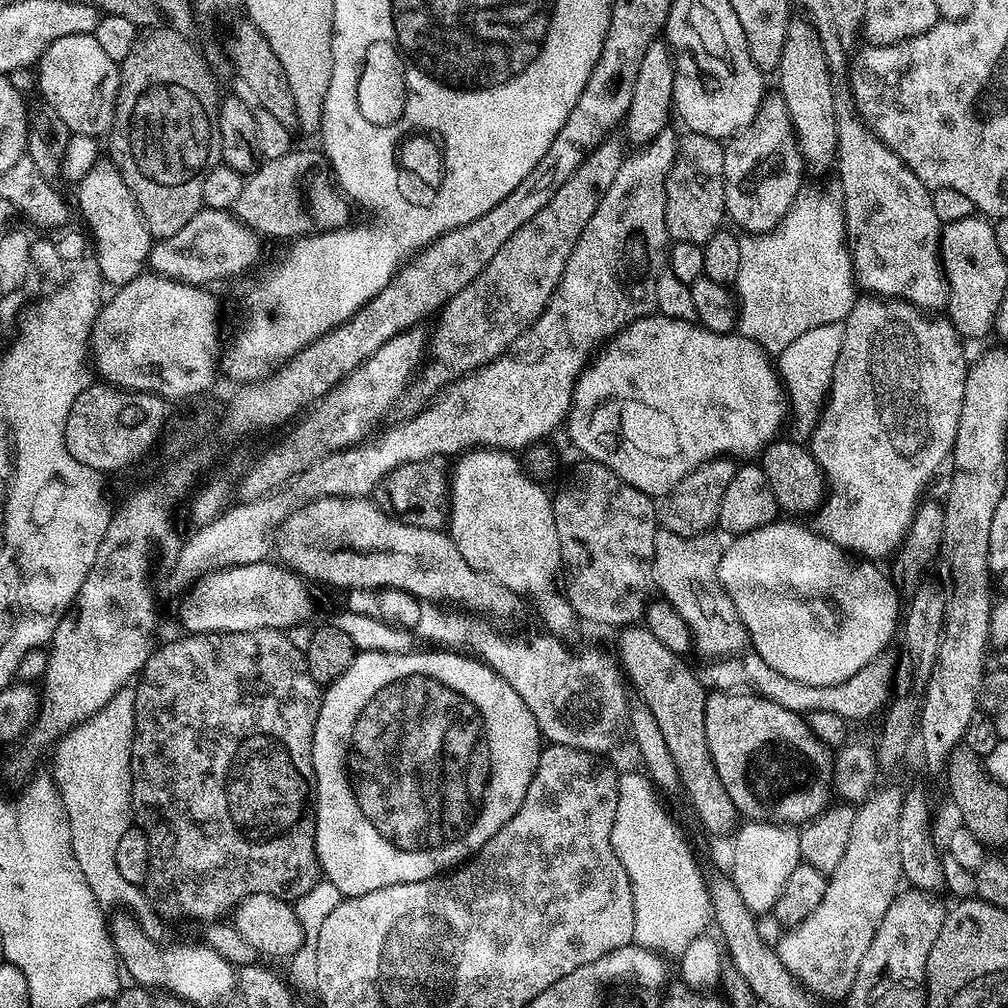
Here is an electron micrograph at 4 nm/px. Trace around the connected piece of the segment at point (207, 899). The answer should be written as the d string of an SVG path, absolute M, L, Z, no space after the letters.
M263 628L262 630L246 630L245 632L194 632L180 634L177 640L164 644L155 649L152 655L144 663L144 671L140 673L134 684L136 697L134 698L133 714L133 742L132 742L132 797L131 815L134 817L135 827L141 828L150 842L150 866L146 881L146 893L152 907L165 921L170 920L204 920L203 922L216 922L233 911L237 904L244 901L250 894L265 892L271 896L283 896L289 901L295 902L304 896L321 879L320 860L316 856L316 775L314 774L314 758L312 747L314 746L314 726L318 722L318 710L322 699L322 688L314 682L310 674L308 657L306 652L298 649L290 642L286 631L279 628Z

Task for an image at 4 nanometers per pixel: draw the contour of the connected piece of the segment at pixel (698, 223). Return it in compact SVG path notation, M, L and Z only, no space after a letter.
M685 131L676 141L676 156L668 170L668 177L664 183L666 190L666 230L668 239L672 242L690 242L691 244L703 245L708 239L721 231L725 223L726 213L724 210L724 144L721 141L703 136L697 132Z

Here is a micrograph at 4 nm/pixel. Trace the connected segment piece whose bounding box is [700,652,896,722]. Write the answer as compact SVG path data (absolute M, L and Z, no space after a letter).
M742 652L720 660L700 672L701 683L711 691L726 693L728 696L751 696L766 698L777 702L788 710L794 710L800 715L807 715L814 710L829 711L841 714L845 720L866 720L874 714L880 713L889 703L892 694L890 688L894 680L896 668L894 660L889 654L882 654L858 670L857 674L845 682L835 683L834 686L810 686L802 682L788 679L779 674L760 655L753 652Z

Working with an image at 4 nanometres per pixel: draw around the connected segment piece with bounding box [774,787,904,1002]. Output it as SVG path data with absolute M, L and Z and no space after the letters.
M882 788L856 808L854 826L850 829L850 842L846 842L842 862L838 862L834 871L827 873L828 885L826 894L822 894L822 902L818 902L818 907L810 914L806 914L801 924L785 931L774 945L782 965L786 966L786 970L800 987L809 993L812 991L824 1000L847 1001L854 986L854 978L858 974L858 962L862 962L866 949L870 947L870 942L878 930L878 922L886 918L890 902L894 902L896 893L902 888L904 871L900 865L898 850L898 814L902 810L904 792L896 788Z

